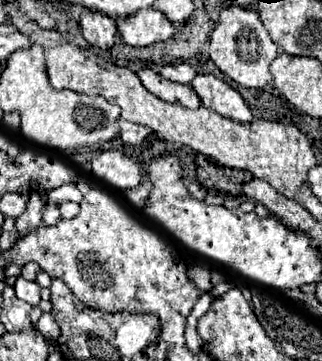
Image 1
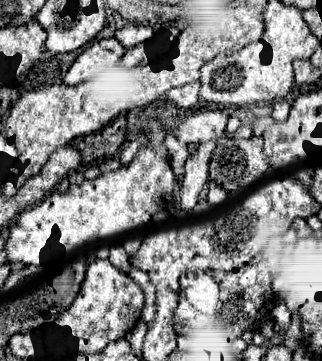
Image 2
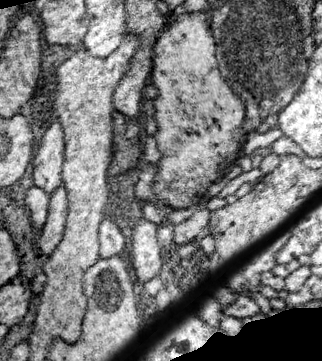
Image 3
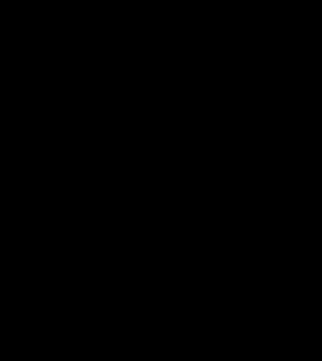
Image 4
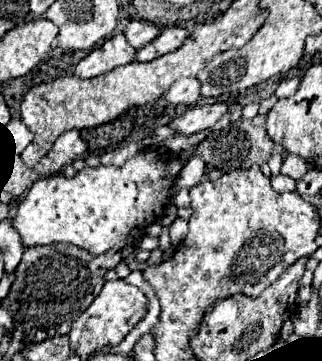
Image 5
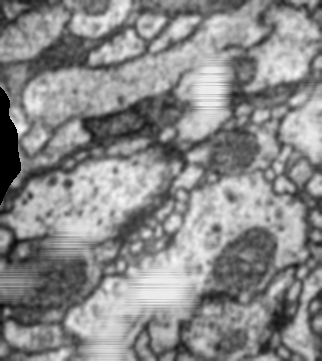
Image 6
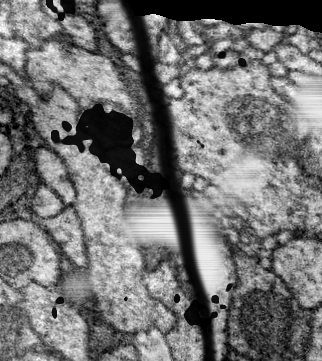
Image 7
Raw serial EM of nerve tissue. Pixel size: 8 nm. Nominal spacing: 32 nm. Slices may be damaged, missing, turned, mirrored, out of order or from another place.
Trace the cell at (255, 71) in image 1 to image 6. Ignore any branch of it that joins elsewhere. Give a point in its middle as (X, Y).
(100, 2)

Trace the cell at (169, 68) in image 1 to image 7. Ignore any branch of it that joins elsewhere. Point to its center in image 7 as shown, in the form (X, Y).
(46, 204)

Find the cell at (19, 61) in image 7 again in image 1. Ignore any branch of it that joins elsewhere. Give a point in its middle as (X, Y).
(4, 40)

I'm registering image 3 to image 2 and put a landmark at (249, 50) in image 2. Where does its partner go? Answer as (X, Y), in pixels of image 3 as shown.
(89, 324)

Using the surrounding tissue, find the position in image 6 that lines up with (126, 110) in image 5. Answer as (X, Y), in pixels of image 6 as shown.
(139, 103)

